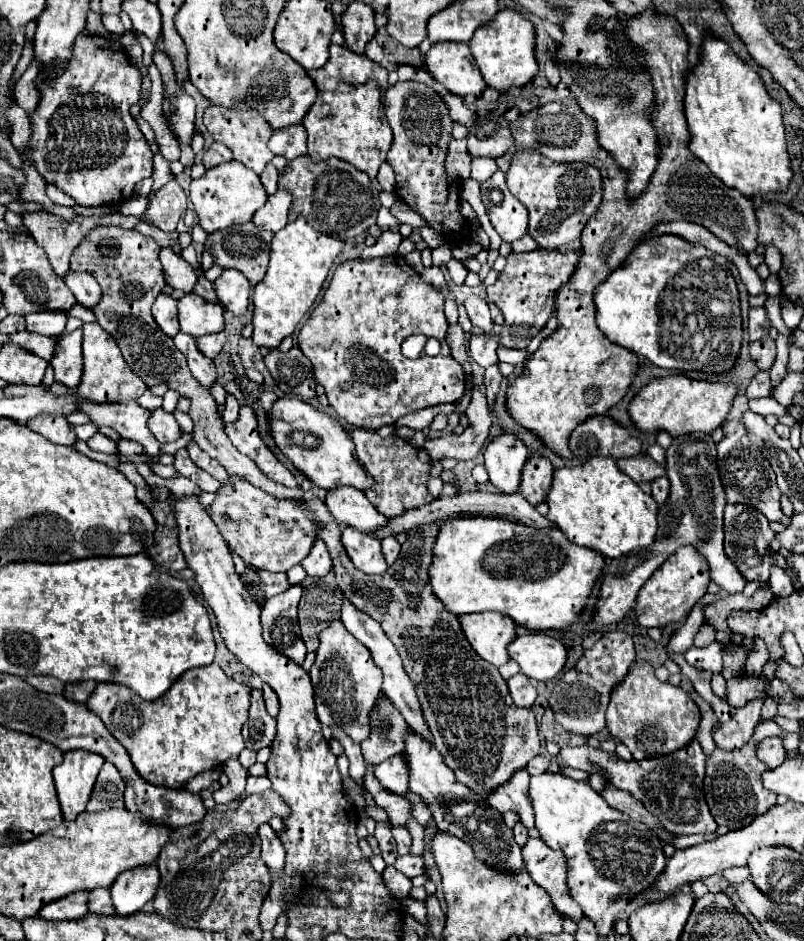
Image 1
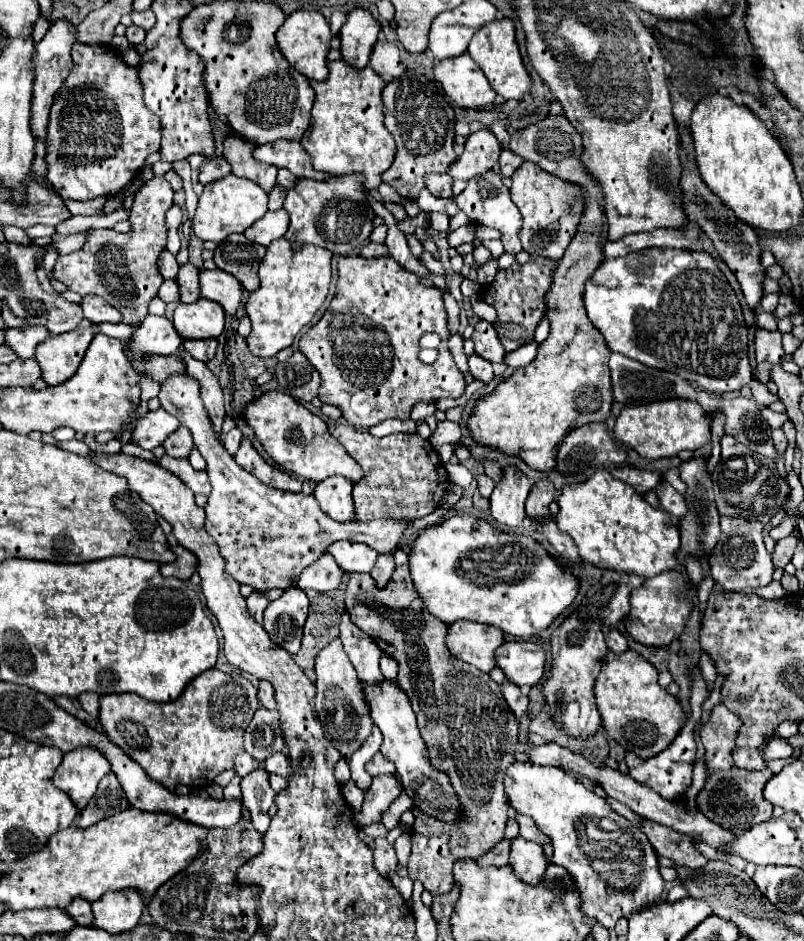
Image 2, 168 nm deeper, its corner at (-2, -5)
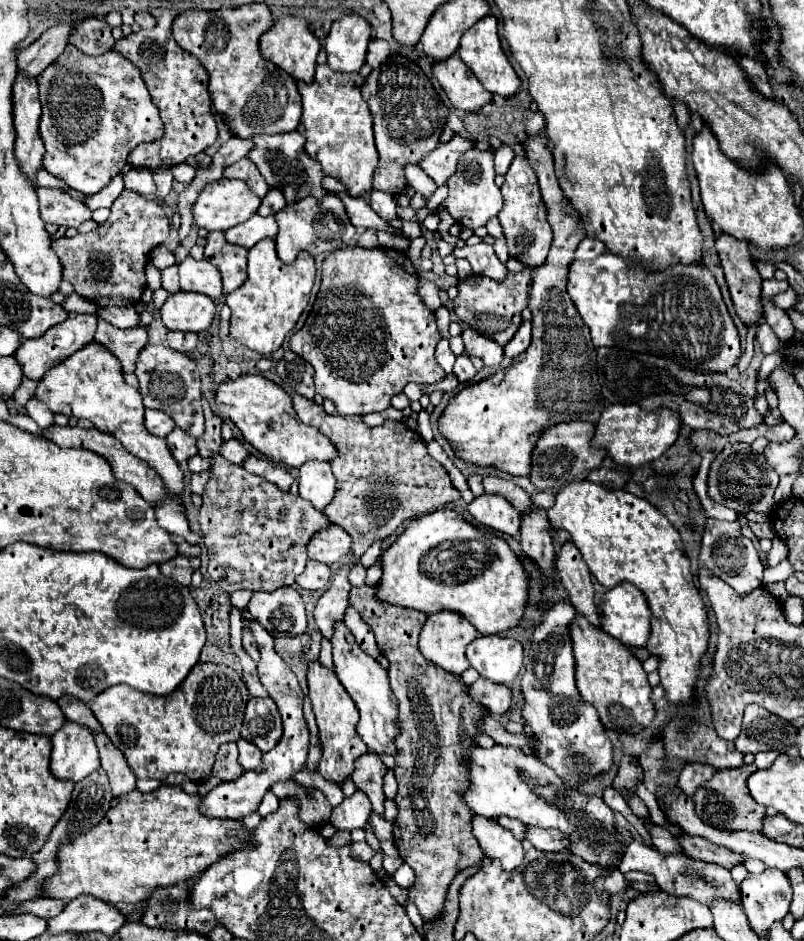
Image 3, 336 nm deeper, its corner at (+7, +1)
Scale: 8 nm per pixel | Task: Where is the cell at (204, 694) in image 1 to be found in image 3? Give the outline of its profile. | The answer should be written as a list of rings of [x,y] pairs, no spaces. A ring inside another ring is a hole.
[[[198,662],[170,696],[150,696],[130,686],[112,686],[88,706],[112,744],[126,756],[136,778],[166,780],[168,774],[186,774],[196,782],[210,776],[218,748],[240,738],[248,700],[248,688],[234,668]]]

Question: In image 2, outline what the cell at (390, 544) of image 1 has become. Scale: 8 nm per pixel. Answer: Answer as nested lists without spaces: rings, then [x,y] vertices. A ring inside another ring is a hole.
[[[383,554],[383,556],[377,556],[377,562],[375,562],[375,566],[373,566],[373,570],[369,574],[375,580],[375,586],[381,588],[381,586],[387,586],[393,570],[395,570],[393,556],[391,554]]]

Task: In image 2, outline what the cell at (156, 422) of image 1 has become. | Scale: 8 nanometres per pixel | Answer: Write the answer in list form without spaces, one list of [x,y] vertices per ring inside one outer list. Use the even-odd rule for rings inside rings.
[[[179,426],[165,442],[163,442],[167,456],[173,458],[189,458],[191,450],[193,450],[193,438],[191,432],[185,426]]]

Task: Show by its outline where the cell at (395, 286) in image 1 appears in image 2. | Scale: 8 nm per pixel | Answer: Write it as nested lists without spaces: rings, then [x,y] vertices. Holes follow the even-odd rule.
[[[363,256],[339,258],[337,268],[337,290],[327,312],[299,340],[301,354],[305,354],[305,358],[321,374],[319,400],[323,404],[337,406],[351,426],[367,430],[387,418],[407,420],[413,404],[419,400],[435,402],[439,398],[461,398],[465,390],[465,378],[447,348],[449,328],[441,292],[437,288],[423,286],[415,274],[401,268],[389,256],[373,260],[367,260]],[[427,332],[441,336],[441,344],[437,348],[439,356],[433,364],[419,360],[419,338]]]

